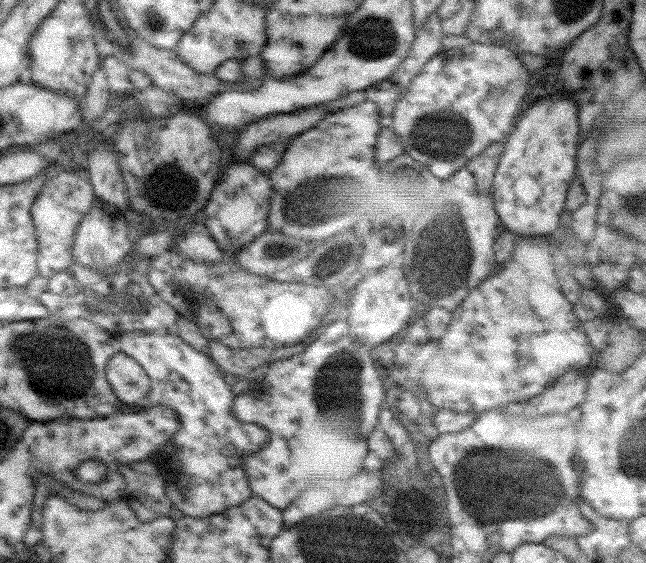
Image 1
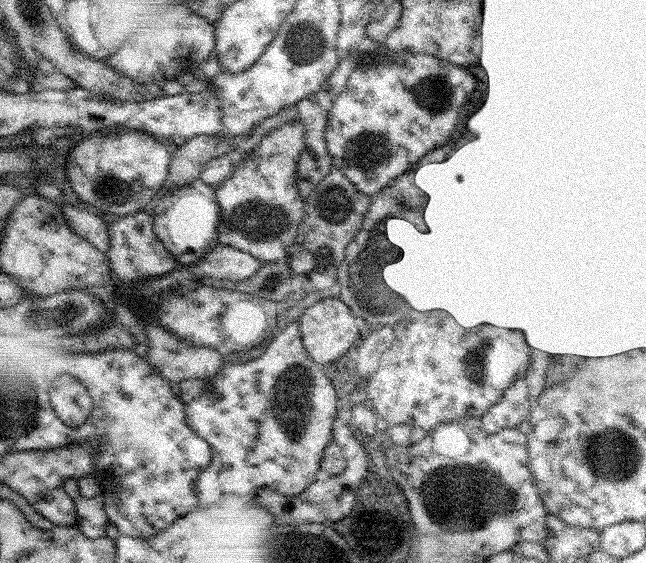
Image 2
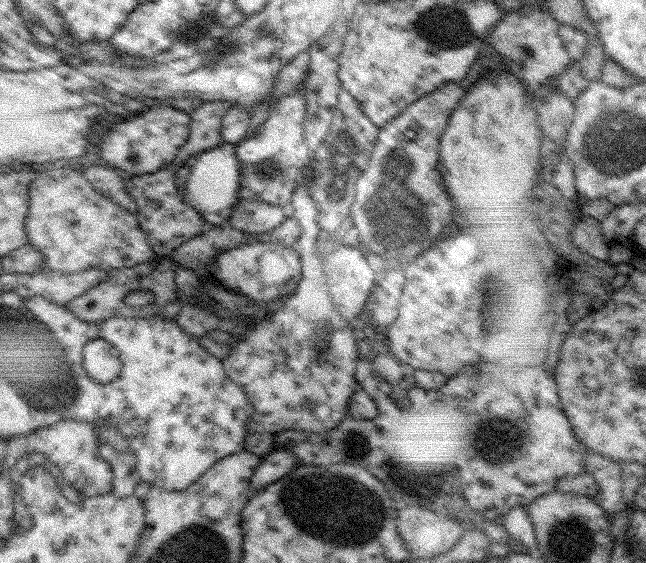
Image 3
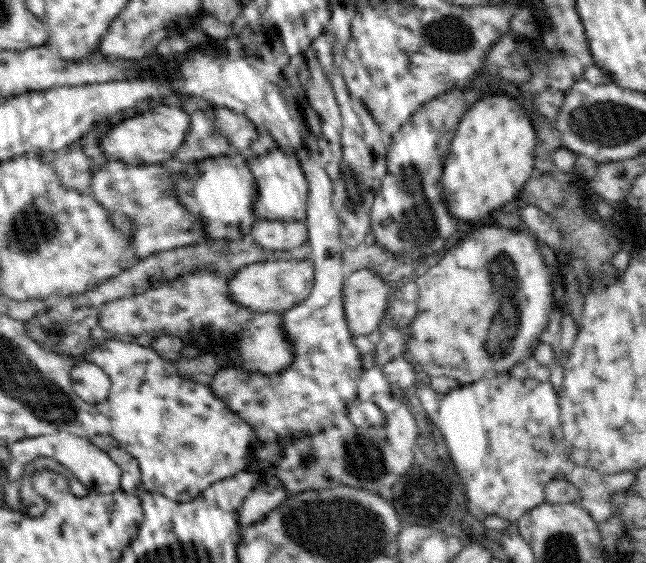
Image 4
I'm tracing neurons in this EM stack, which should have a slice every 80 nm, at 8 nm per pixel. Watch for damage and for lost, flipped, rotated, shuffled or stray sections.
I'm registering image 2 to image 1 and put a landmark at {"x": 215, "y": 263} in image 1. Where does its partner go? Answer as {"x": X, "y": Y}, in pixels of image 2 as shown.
{"x": 167, "y": 265}

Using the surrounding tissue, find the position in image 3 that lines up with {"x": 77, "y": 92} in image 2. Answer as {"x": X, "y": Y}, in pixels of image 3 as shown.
{"x": 85, "y": 69}

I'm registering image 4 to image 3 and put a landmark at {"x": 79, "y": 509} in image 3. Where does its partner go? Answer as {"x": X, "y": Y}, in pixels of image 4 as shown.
{"x": 91, "y": 500}

